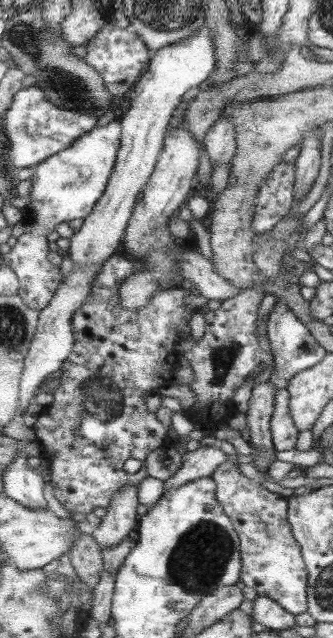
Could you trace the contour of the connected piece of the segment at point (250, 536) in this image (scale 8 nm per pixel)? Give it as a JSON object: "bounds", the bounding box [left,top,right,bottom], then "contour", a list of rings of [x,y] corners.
{"bounds":[213,462,309,614],"contour":[[[234,462],[224,463],[213,478],[217,484],[219,502],[241,538],[241,582],[254,589],[258,596],[276,600],[288,612],[302,614],[309,609],[309,572],[303,549],[289,521],[288,499],[270,492],[260,482],[246,478],[239,472],[238,466]]]}

